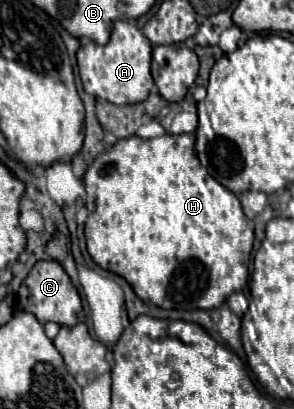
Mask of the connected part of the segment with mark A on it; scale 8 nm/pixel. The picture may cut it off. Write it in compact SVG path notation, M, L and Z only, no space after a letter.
M116 20L112 28L110 42L106 46L98 46L94 42L82 46L78 50L78 68L80 80L88 94L96 98L104 98L112 104L138 104L148 98L150 88L154 86L150 76L150 54L152 44L140 32L140 28L126 20Z

